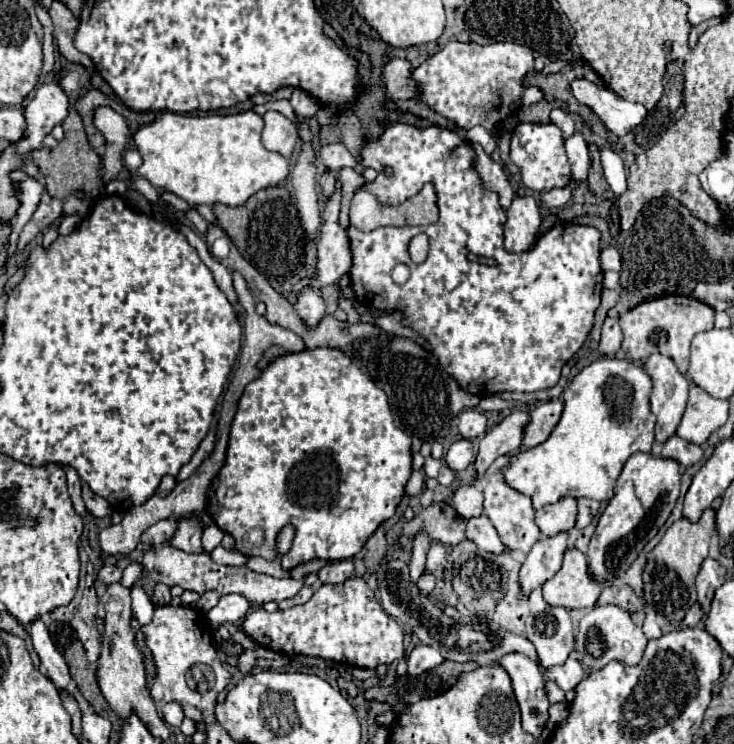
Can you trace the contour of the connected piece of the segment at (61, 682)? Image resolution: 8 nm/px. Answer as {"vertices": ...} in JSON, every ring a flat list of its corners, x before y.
{"vertices":[[42,620,32,622,30,636,32,636,34,650,36,650,38,656,40,656,42,670,46,672,46,676,52,678,52,682,56,684,58,690,70,692,68,686,70,686,72,678,70,678,70,674,68,674,68,666,66,666,62,654,56,650,54,642,50,640,50,634,48,634,48,630,46,630,46,626,44,626]]}

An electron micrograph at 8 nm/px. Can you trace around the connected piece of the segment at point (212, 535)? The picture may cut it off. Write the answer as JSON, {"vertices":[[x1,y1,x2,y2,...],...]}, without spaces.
{"vertices":[[210,524,210,526,204,530,204,534,202,534,202,546,204,546,204,552,212,552,216,546,220,546,222,536,224,536,224,532,222,532,216,524]]}

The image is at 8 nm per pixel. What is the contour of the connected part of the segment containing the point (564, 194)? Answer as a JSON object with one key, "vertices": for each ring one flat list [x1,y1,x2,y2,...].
{"vertices":[[566,186,566,188,556,188,556,190,542,192,542,194,540,194,540,206,546,208,546,210,562,208,562,206,566,206,570,200,572,200,572,188,570,188,570,186]]}

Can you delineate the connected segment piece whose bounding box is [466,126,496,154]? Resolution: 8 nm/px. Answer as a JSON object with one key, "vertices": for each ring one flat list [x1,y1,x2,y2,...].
{"vertices":[[474,126,474,128,470,128,470,130,466,132,466,138,468,138,468,140,478,140,488,154,492,154,494,148,496,148,494,136,492,136,484,126]]}

